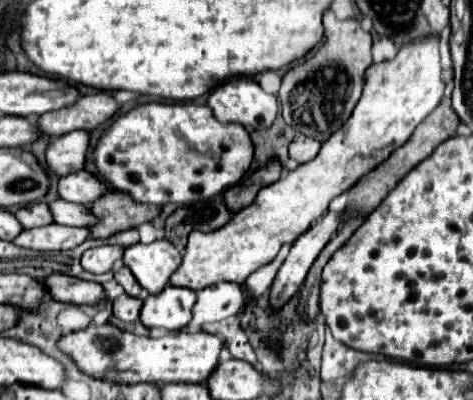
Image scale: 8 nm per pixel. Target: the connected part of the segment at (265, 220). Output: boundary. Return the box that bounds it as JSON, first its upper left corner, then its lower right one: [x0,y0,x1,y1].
[171,38,445,290]

